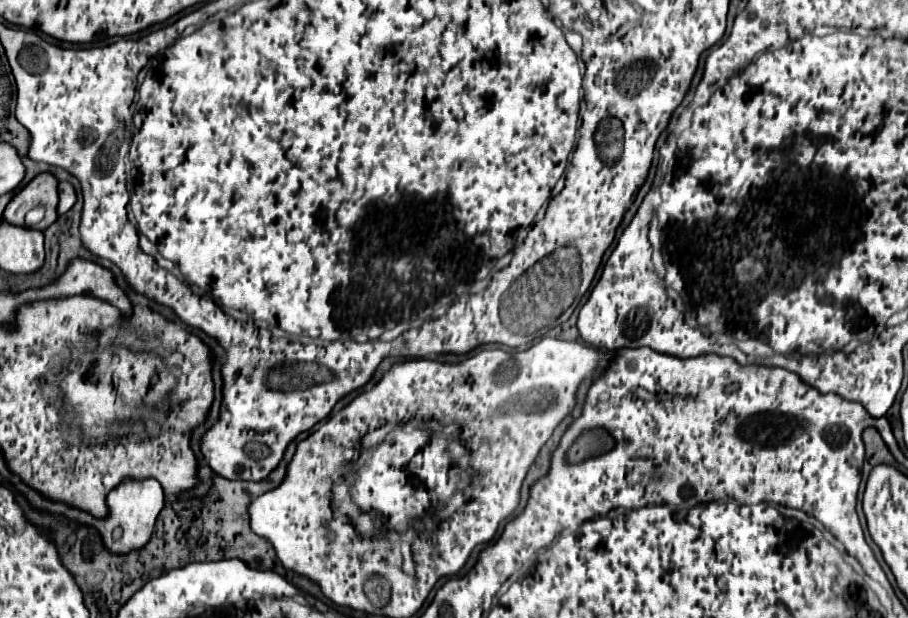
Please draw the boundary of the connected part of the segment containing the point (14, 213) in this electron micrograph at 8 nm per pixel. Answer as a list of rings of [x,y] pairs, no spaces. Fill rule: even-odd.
[[[41,173],[37,175],[29,185],[25,185],[7,205],[5,213],[3,213],[3,219],[7,223],[13,223],[13,225],[19,225],[23,227],[23,219],[25,219],[25,213],[29,209],[33,209],[37,203],[45,203],[47,205],[47,213],[45,217],[35,225],[39,231],[45,231],[55,219],[57,219],[57,203],[59,203],[59,197],[57,197],[57,179],[51,175],[51,173]]]

